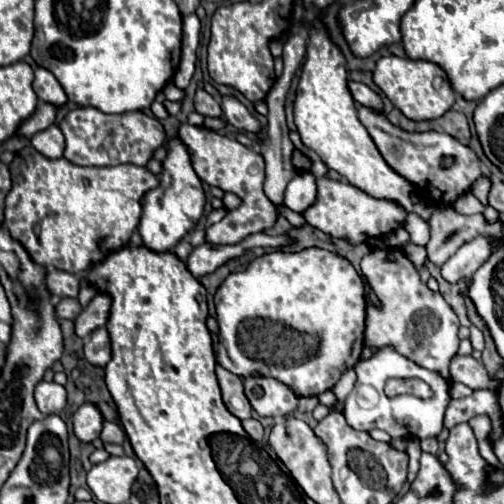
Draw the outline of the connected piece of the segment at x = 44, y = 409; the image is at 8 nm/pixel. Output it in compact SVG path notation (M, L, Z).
M40 382L34 390L34 398L44 416L60 414L66 406L66 390L56 382Z

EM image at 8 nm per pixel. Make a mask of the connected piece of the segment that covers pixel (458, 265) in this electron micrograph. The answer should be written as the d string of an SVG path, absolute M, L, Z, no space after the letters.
M478 236L462 244L462 248L458 248L458 252L450 256L450 260L446 260L446 264L440 268L444 280L450 284L468 280L480 268L480 264L490 256L490 250L492 250L490 238L486 236Z

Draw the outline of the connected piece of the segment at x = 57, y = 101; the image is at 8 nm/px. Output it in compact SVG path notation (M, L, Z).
M38 68L36 70L36 78L34 78L34 92L38 94L38 98L46 104L54 104L56 108L62 108L68 98L60 86L60 82L54 78L52 72L48 72L46 68Z

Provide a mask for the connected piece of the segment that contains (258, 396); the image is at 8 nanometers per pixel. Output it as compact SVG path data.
M250 376L244 380L244 390L252 408L260 416L282 418L298 408L300 398L290 388L286 388L286 384L274 378Z

